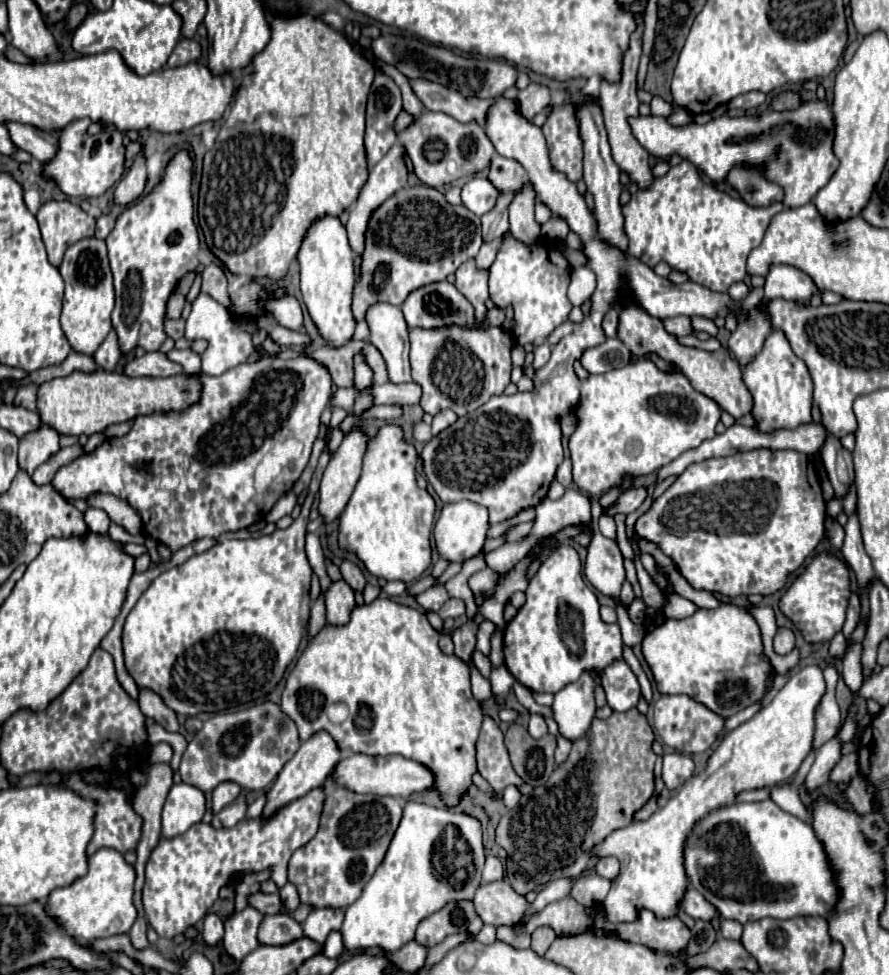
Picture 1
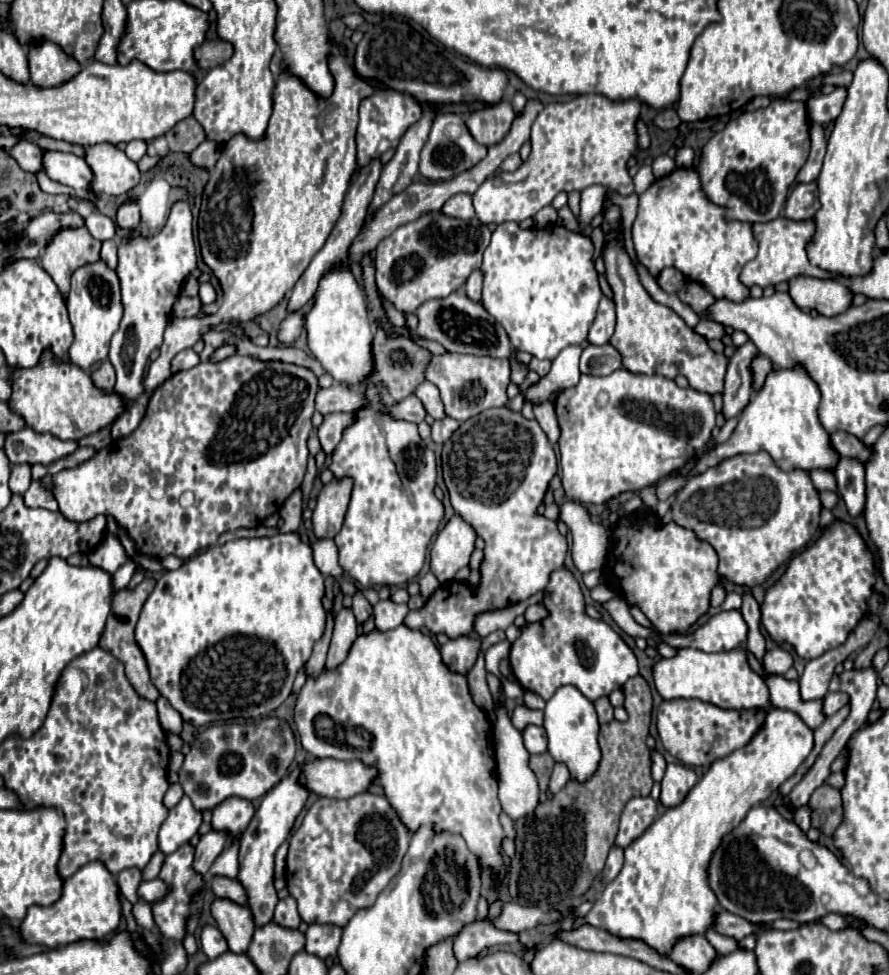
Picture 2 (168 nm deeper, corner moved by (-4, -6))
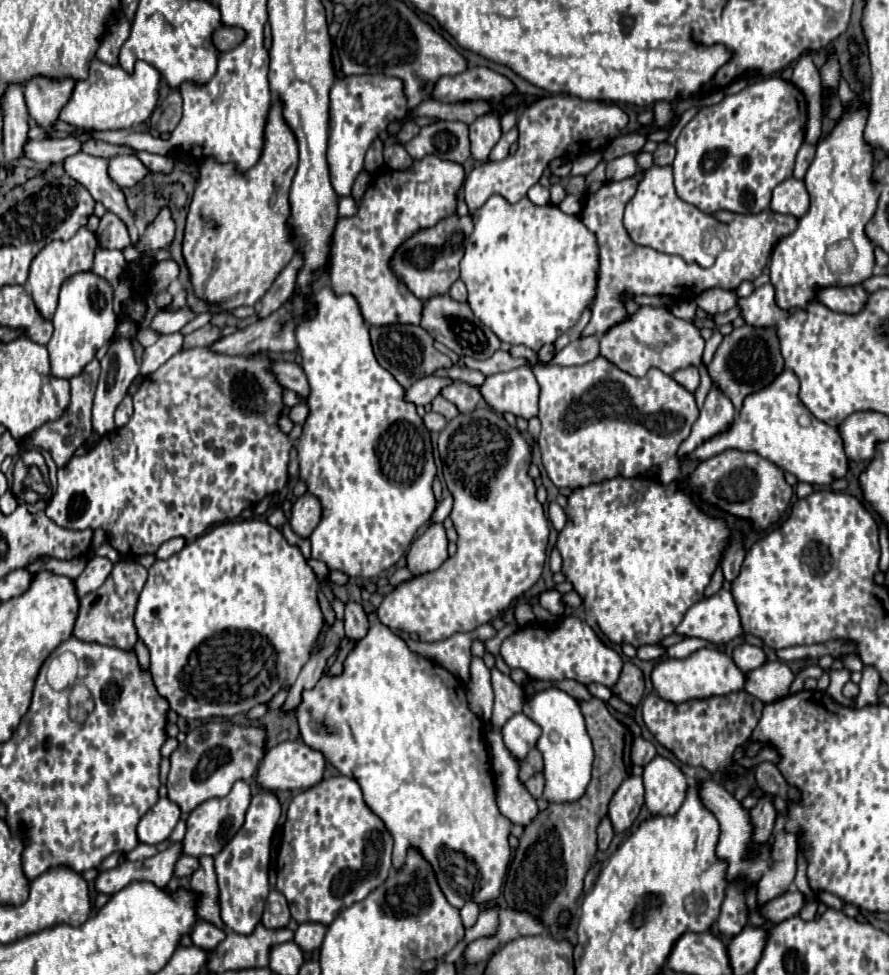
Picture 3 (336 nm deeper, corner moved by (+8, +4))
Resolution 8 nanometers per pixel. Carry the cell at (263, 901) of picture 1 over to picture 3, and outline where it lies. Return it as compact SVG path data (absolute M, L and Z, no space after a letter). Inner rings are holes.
M182 855L176 863L176 877L190 877L194 871L196 871L196 857L188 857L188 855Z

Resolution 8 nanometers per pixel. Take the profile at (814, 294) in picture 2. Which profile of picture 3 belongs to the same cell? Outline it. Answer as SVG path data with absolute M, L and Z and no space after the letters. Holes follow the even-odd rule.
M850 285L850 287L820 287L814 293L816 301L826 305L832 311L838 313L858 313L866 299L868 293L862 289L862 285Z

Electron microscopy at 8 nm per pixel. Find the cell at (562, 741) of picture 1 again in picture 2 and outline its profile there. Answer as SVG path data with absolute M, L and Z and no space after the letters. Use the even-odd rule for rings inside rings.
M558 763L556 767L554 767L554 773L552 773L552 777L550 777L550 785L548 785L548 789L550 789L550 793L558 793L566 783L568 783L568 779L570 779L570 773L568 773L568 769L562 765L562 763Z

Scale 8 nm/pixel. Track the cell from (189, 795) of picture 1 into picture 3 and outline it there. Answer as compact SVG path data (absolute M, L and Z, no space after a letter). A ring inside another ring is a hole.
M162 797L138 823L138 839L142 843L162 843L170 837L172 829L180 819L180 807L168 797Z

